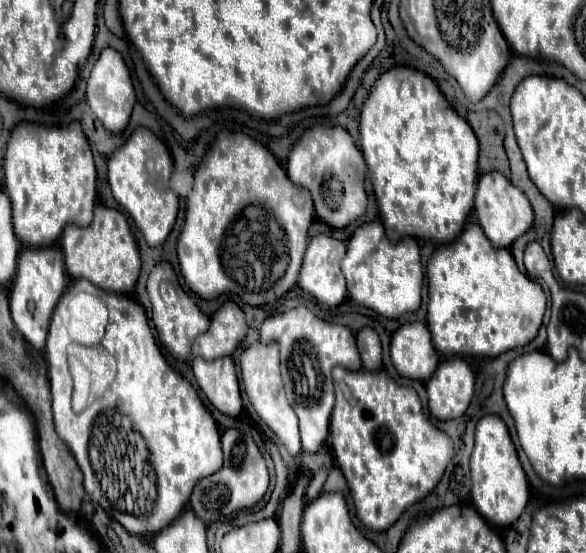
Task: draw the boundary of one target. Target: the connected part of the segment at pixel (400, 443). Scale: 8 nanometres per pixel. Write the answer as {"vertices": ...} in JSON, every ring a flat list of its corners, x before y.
{"vertices":[[334,368,332,380,334,380,336,404,332,412,328,440,334,458,348,480,358,518,372,530,386,530,400,518,400,514,408,506,422,500,426,494,430,494,436,488,438,480,442,478,454,454,452,438,446,432,438,430,424,416,416,390,392,380,384,368,380,368,378,372,366,372,366,368,360,370]]}

